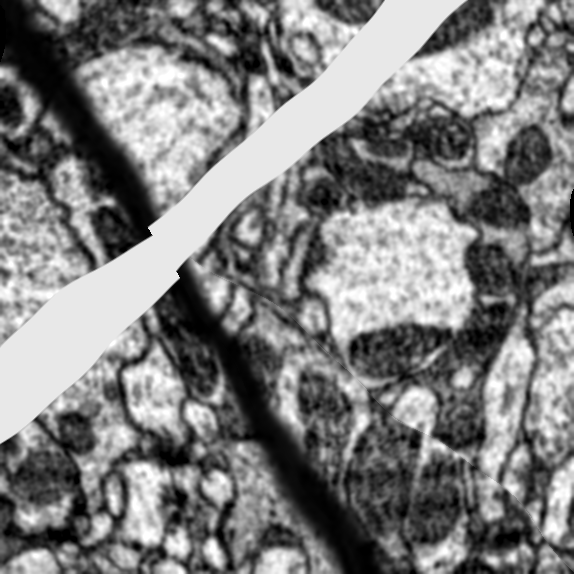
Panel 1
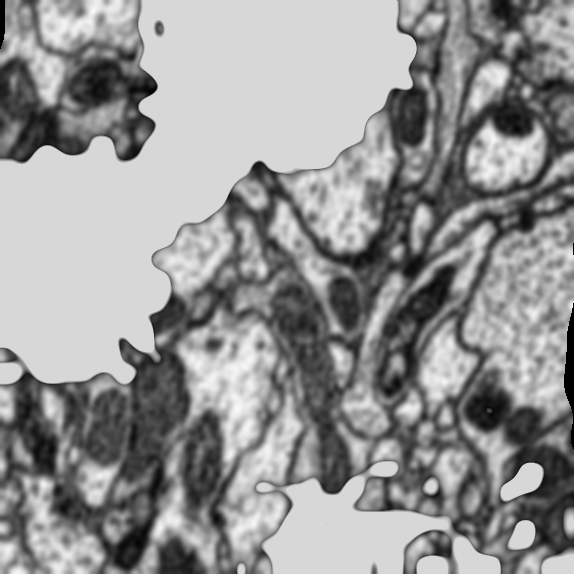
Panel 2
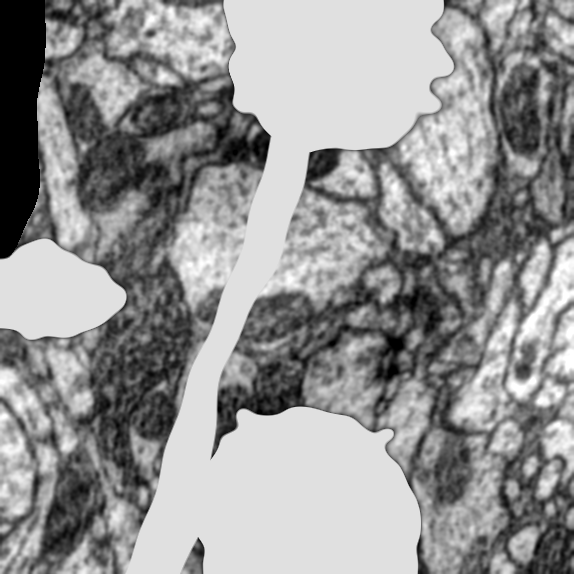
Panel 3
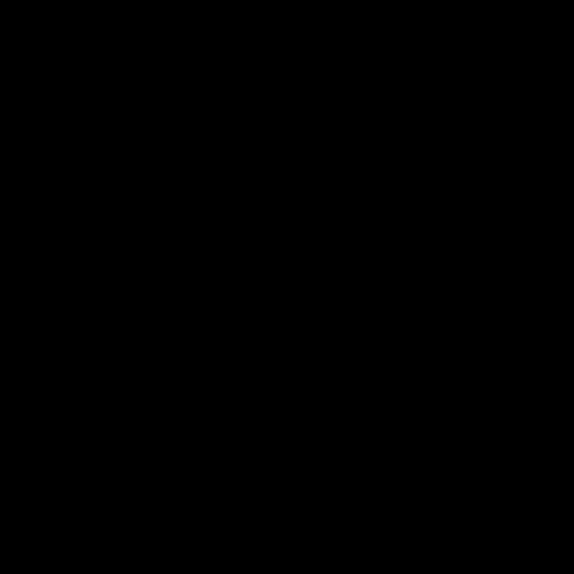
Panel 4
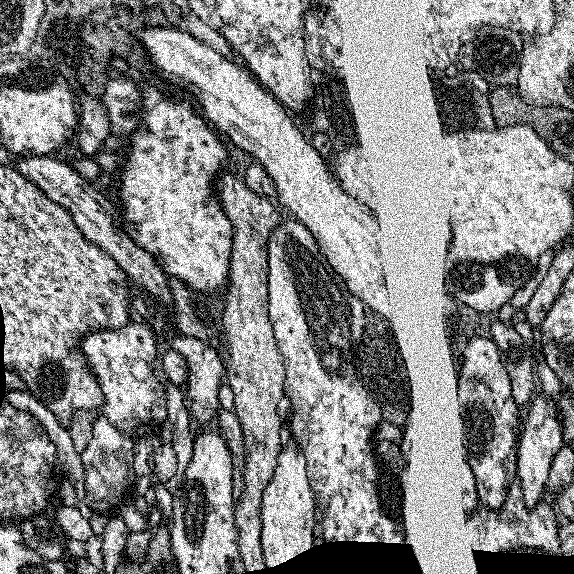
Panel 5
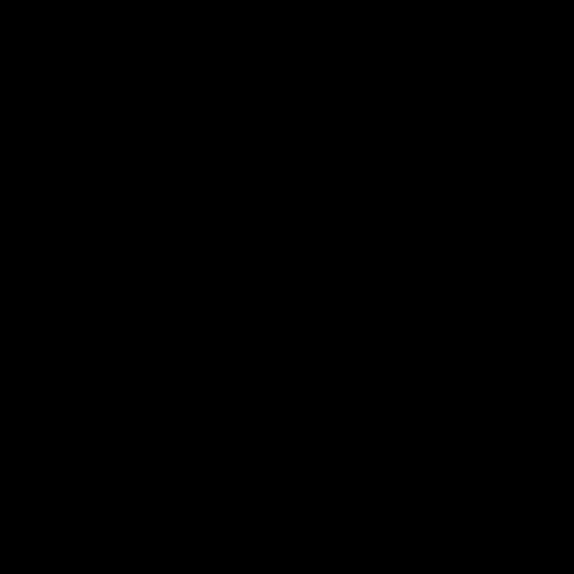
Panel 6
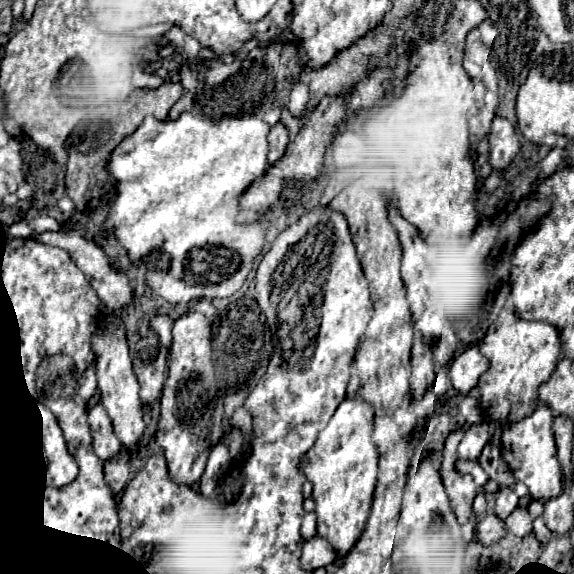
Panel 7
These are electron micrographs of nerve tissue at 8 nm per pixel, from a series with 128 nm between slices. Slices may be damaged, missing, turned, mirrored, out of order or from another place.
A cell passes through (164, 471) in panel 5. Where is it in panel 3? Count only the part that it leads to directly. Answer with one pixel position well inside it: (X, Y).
(507, 438)

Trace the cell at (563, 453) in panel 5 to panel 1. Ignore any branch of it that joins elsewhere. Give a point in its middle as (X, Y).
(515, 483)

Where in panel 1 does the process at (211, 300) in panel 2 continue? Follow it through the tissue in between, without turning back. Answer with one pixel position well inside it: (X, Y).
(312, 316)

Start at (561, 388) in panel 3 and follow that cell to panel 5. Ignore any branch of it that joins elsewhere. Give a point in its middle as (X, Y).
(176, 366)

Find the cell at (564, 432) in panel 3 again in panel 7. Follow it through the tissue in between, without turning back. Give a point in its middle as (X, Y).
(528, 448)

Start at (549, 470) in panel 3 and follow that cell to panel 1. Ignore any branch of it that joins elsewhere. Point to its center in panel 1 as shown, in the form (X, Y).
(178, 541)

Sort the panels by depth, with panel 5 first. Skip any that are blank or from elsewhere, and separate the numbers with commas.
5, 7, 1, 2, 3

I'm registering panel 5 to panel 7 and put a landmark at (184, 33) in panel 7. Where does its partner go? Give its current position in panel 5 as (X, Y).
(473, 40)

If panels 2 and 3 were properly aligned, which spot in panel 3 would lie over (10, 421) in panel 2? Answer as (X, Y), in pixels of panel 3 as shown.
(100, 454)

